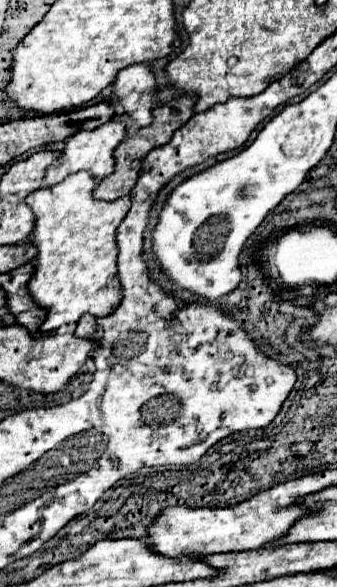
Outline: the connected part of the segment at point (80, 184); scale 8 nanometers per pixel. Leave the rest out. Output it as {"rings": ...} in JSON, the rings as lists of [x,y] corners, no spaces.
{"rings":[[[79,171],[65,177],[55,187],[43,187],[27,195],[25,201],[35,213],[35,229],[31,245],[37,249],[35,273],[27,283],[31,299],[45,311],[41,333],[53,333],[61,325],[77,323],[83,313],[107,317],[121,301],[121,285],[117,279],[117,245],[115,229],[131,207],[129,197],[117,201],[93,199],[91,191],[97,181]]]}

